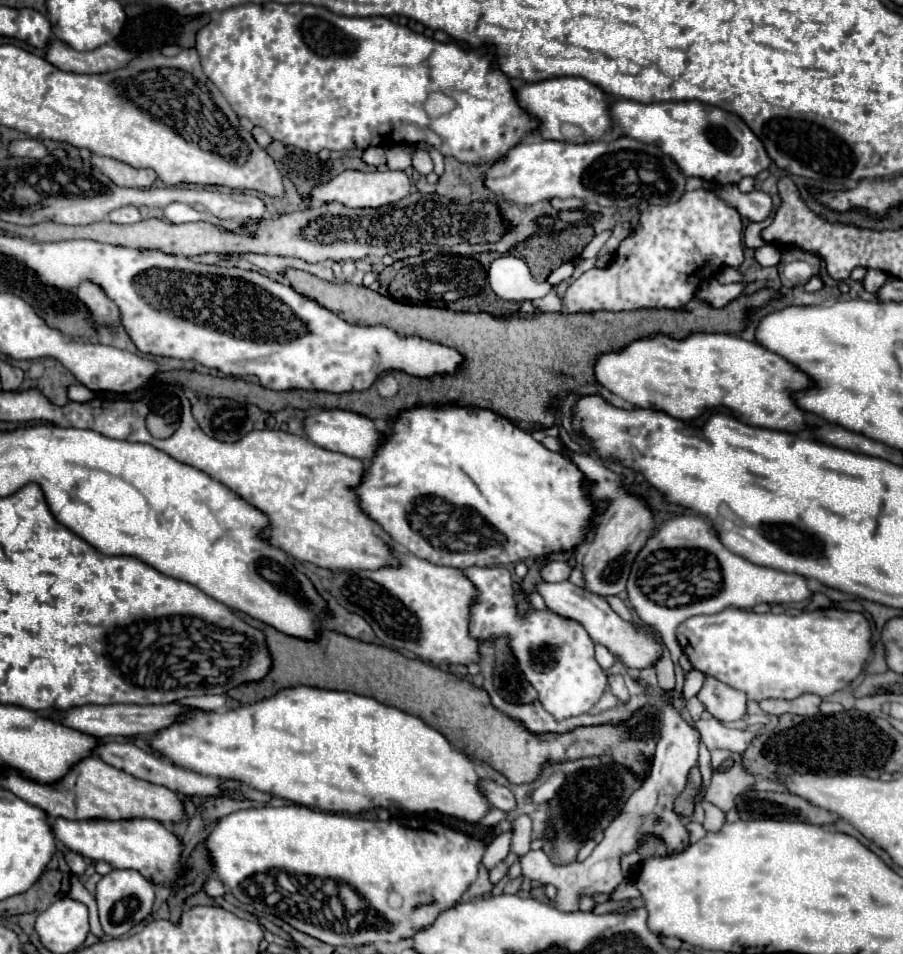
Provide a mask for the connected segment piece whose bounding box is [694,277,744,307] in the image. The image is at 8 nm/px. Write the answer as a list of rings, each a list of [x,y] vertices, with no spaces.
[[[714,277],[708,279],[704,285],[698,287],[696,291],[696,299],[700,301],[706,301],[710,303],[712,307],[720,307],[720,305],[728,305],[728,301],[736,299],[740,293],[742,293],[744,285],[742,283],[728,283],[728,285],[722,285],[718,283]]]

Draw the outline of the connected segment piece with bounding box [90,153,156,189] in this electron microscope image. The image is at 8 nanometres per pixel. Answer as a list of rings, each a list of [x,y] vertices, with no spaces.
[[[94,153],[90,157],[90,161],[96,169],[100,169],[106,177],[116,181],[116,185],[120,185],[120,187],[144,189],[144,187],[152,187],[152,183],[156,181],[156,173],[152,169],[136,169],[136,167],[130,167],[122,161],[94,155]]]

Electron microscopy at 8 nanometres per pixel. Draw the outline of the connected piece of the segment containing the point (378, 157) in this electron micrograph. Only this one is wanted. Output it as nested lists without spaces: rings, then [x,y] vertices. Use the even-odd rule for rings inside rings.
[[[368,147],[364,151],[364,157],[362,157],[368,165],[374,165],[374,167],[380,167],[386,163],[386,157],[384,157],[384,151],[382,147]]]

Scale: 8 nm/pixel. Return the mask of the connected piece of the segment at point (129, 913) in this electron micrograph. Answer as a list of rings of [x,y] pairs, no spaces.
[[[114,869],[100,879],[96,887],[96,901],[98,901],[98,915],[100,915],[102,931],[108,937],[120,937],[120,935],[126,935],[132,927],[136,927],[152,911],[154,887],[136,871]]]

